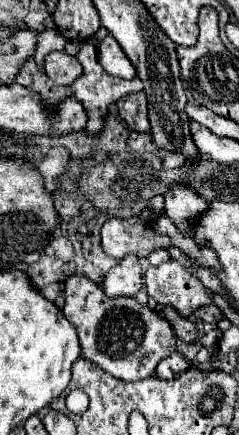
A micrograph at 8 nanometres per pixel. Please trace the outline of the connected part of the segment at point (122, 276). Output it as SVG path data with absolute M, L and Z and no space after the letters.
M127 256L115 268L111 268L103 280L107 296L135 296L143 286L141 266L135 256Z

